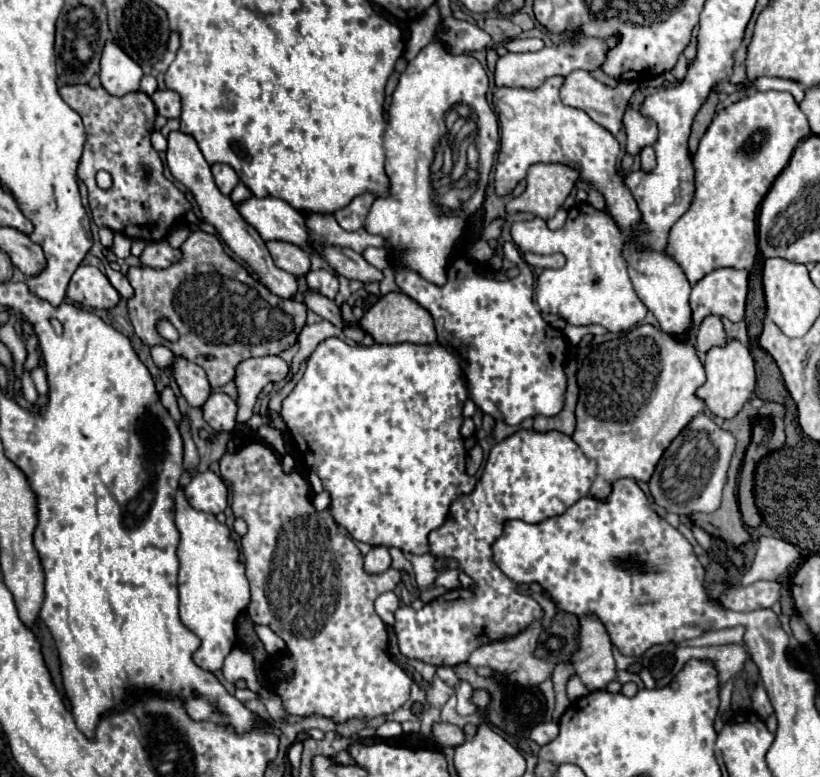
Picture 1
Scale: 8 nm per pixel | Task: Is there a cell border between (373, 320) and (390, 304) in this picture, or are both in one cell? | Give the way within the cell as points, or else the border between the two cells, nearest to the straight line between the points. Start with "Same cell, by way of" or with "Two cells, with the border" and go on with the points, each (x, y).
Same cell, by way of (382, 319)

